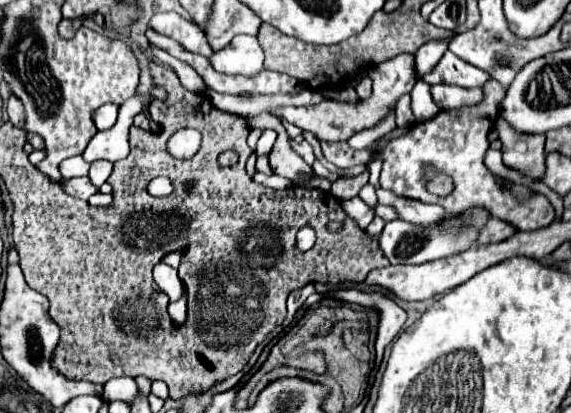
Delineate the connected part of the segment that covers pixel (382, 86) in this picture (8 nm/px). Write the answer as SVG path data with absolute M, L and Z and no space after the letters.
M399 55L395 59L379 63L375 69L371 69L371 79L373 79L373 93L367 99L361 99L355 103L327 99L315 107L279 107L272 110L271 114L287 119L289 123L297 125L303 131L311 131L319 141L349 141L355 133L363 129L373 129L375 125L379 125L387 117L389 109L395 109L399 97L413 89L417 81L413 55Z

